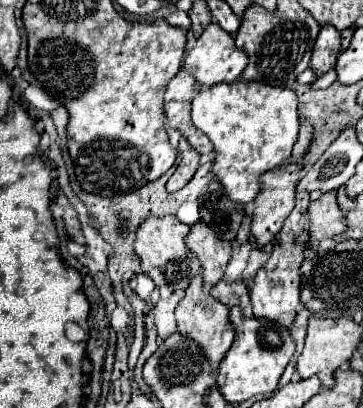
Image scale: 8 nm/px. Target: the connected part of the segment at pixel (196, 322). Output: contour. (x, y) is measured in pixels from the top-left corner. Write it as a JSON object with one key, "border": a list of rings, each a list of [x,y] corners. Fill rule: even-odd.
{"border":[[[197,276],[197,278],[189,284],[185,298],[183,298],[183,300],[177,304],[177,308],[175,308],[175,318],[177,318],[177,332],[183,334],[185,338],[189,338],[191,342],[195,342],[195,344],[203,350],[203,354],[205,354],[209,366],[211,366],[213,372],[215,372],[215,370],[219,368],[221,360],[225,358],[227,350],[229,350],[231,344],[233,344],[235,330],[233,330],[233,326],[231,326],[231,322],[229,322],[229,308],[227,308],[225,304],[217,302],[215,298],[211,298],[209,294],[205,294],[201,276]]]}

